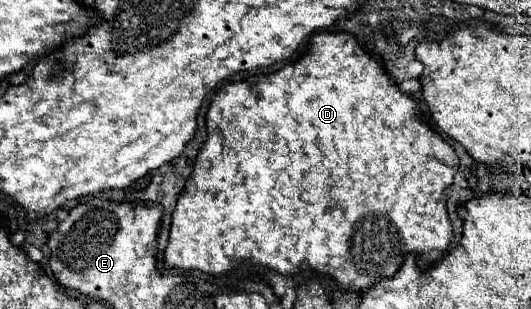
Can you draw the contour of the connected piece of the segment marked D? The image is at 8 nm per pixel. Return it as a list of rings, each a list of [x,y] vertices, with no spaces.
[[[319,32],[311,38],[309,50],[297,62],[291,62],[267,76],[251,76],[243,82],[225,84],[209,104],[207,122],[209,136],[197,154],[195,170],[189,176],[173,210],[169,244],[165,248],[165,264],[169,268],[195,268],[219,276],[235,266],[233,260],[253,260],[255,264],[265,264],[283,276],[293,276],[299,274],[301,268],[309,268],[329,274],[343,288],[367,290],[375,282],[391,278],[405,260],[405,254],[417,254],[420,268],[425,269],[435,260],[435,250],[448,250],[453,240],[453,230],[445,202],[453,184],[453,176],[459,170],[459,160],[453,148],[421,120],[419,102],[411,94],[399,90],[399,86],[385,74],[385,70],[359,46],[353,34]]]

